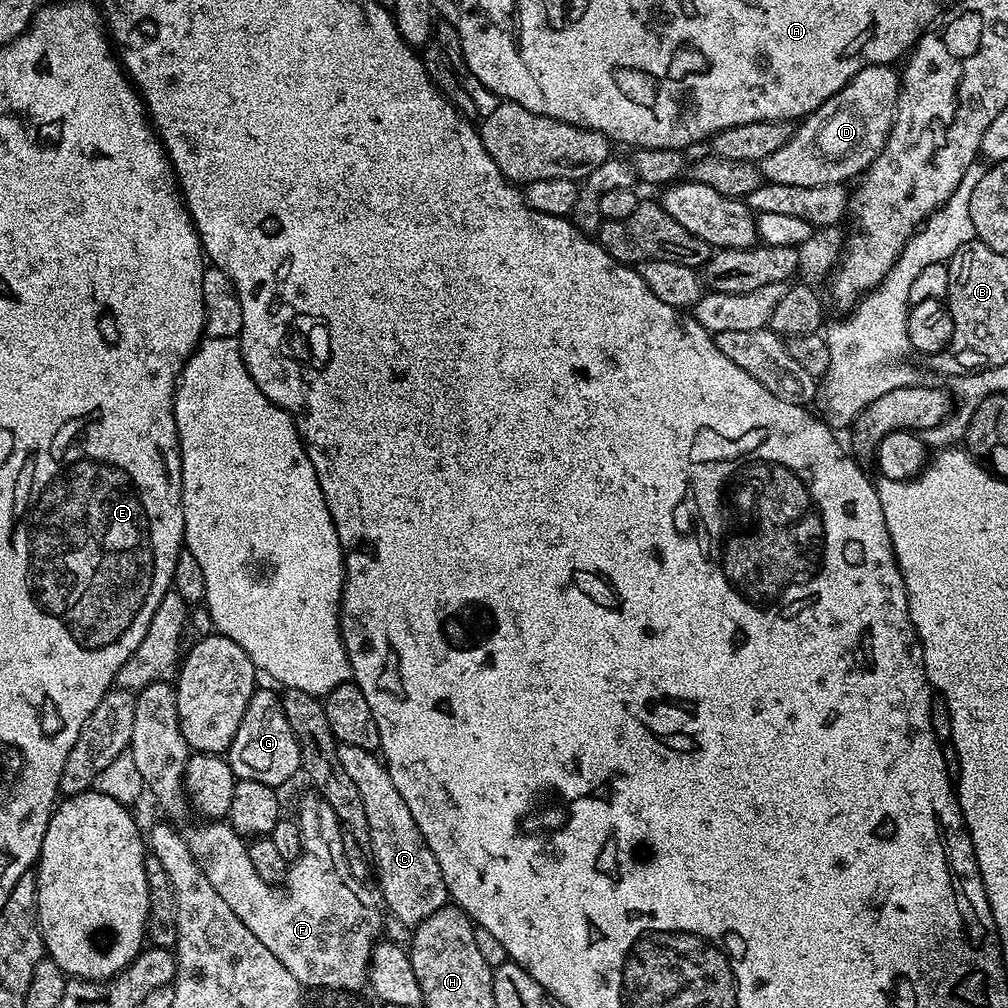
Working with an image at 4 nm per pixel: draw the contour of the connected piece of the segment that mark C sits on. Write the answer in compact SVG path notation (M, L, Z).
M338 743L338 762L342 762L354 786L358 786L362 806L366 808L366 826L370 834L367 847L372 851L370 856L374 861L374 876L376 872L380 879L378 892L383 907L387 911L389 908L402 923L417 926L449 903L448 887L442 878L442 870L438 870L438 862L430 846L426 846L414 822L414 814L410 814L406 802L402 802L402 794L398 794L394 782L390 782L383 759L375 751Z

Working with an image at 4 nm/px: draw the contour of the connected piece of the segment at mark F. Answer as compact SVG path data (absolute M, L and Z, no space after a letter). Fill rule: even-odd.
M311 794L300 804L298 825L300 828L300 843L302 851L298 859L291 861L286 877L288 896L280 893L279 887L267 884L262 880L254 866L250 866L250 858L246 844L236 835L231 824L227 822L200 822L197 828L186 832L190 846L190 854L199 862L200 869L206 874L210 886L218 890L218 898L238 914L238 922L246 926L298 978L305 989L309 988L345 988L354 992L364 987L370 980L370 965L372 962L372 946L377 943L380 932L381 905L375 891L367 888L364 880L359 880L347 868L347 854L343 848L342 825L339 818L330 810L330 806L318 794Z

